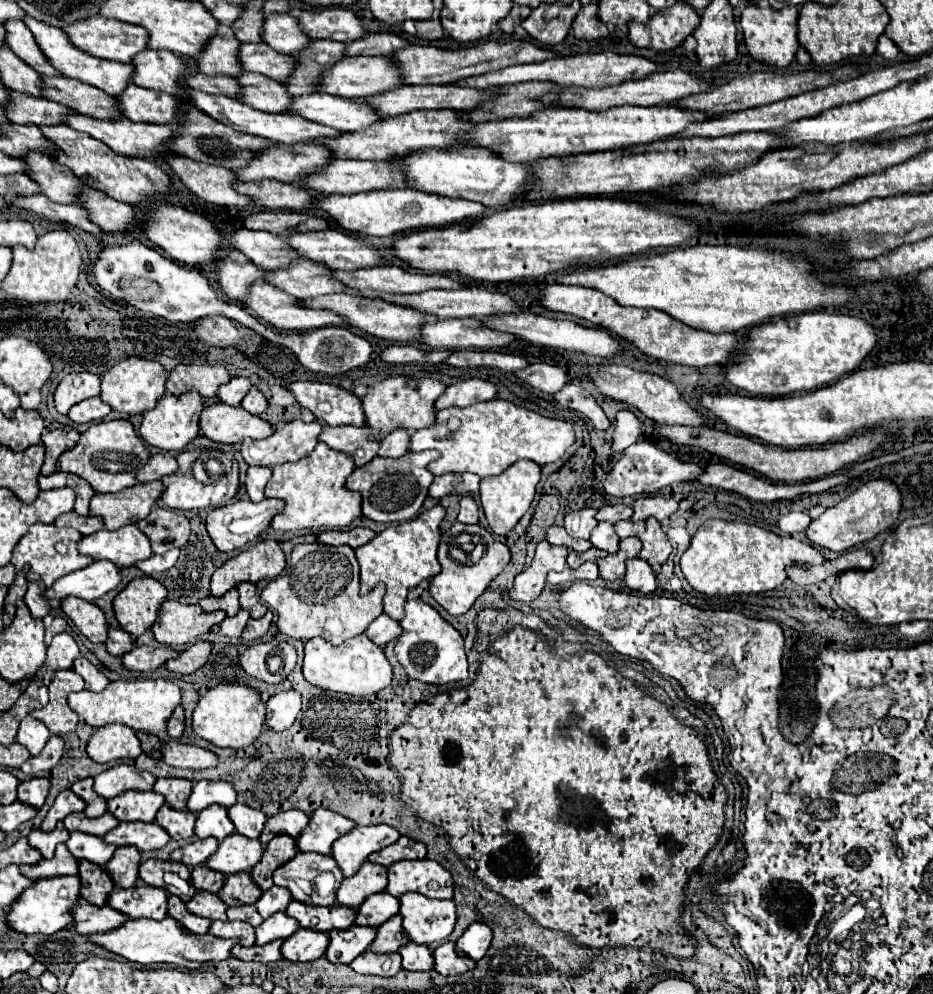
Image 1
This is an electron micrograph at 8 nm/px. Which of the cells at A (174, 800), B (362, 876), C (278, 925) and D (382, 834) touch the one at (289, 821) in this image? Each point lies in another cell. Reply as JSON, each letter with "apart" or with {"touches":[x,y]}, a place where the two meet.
{"A":"apart","B":"apart","C":"apart","D":"apart"}

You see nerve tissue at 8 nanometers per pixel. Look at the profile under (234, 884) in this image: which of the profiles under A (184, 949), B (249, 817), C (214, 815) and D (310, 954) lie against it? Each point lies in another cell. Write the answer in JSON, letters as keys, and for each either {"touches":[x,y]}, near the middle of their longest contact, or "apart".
{"A":"apart","B":"apart","C":"apart","D":"apart"}

